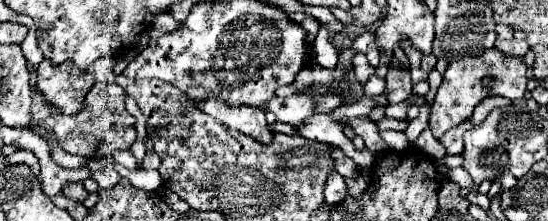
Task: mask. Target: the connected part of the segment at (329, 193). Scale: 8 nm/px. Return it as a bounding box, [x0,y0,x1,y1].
[324,173,346,205]

